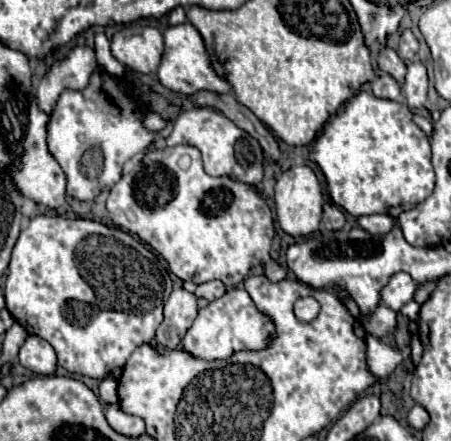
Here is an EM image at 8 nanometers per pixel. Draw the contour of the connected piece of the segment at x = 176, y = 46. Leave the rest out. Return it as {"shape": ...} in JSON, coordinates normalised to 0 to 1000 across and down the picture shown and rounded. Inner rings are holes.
{"shape":[[[399,52],[399,57],[368,57],[359,66],[359,84],[364,84],[364,120],[350,147],[350,179],[364,197],[373,197],[377,206],[404,211],[404,215],[421,215],[435,206],[475,206],[475,211],[506,211],[514,206],[514,197],[506,193],[501,179],[483,175],[475,166],[475,156],[466,156],[466,138],[457,129],[452,102],[448,102],[448,84],[443,75],[430,66],[430,57],[421,52]]]}

